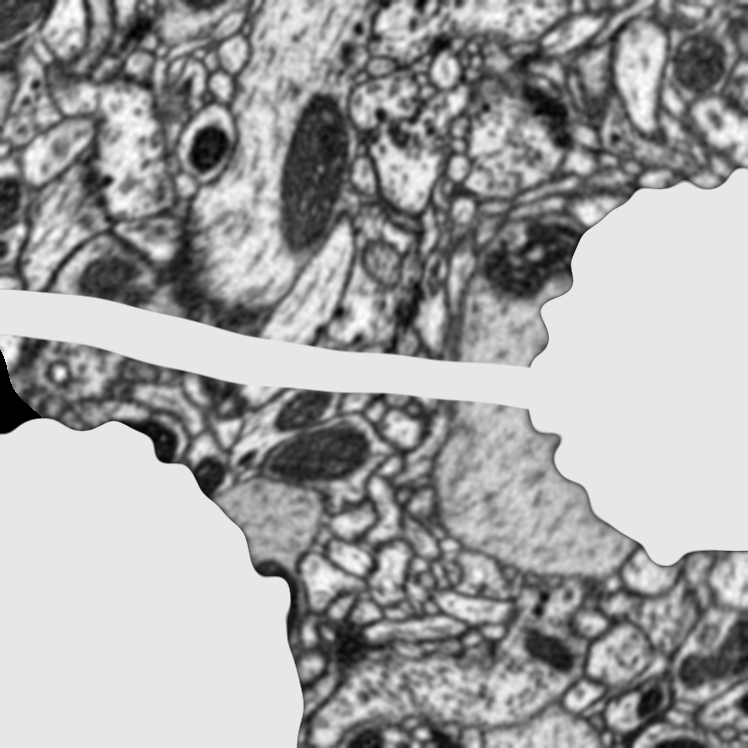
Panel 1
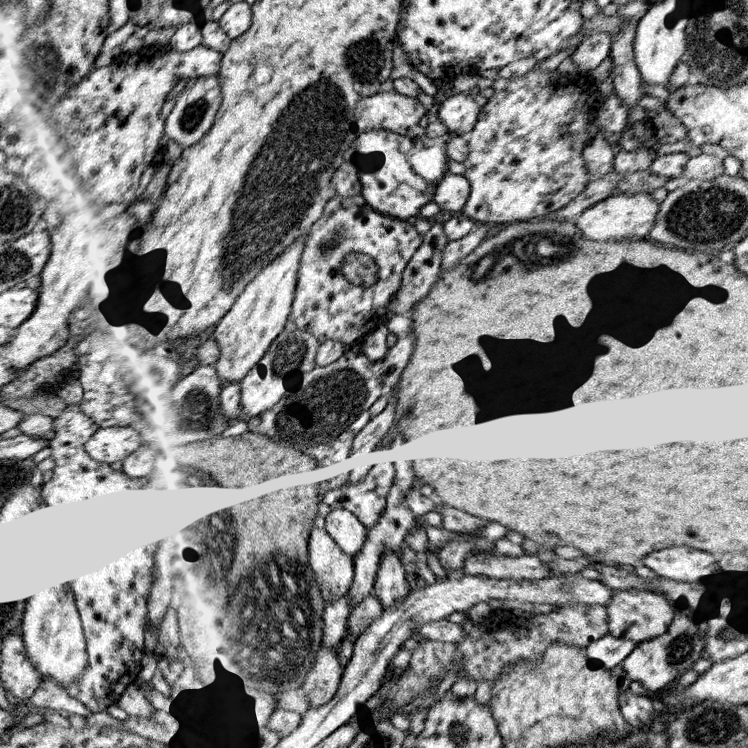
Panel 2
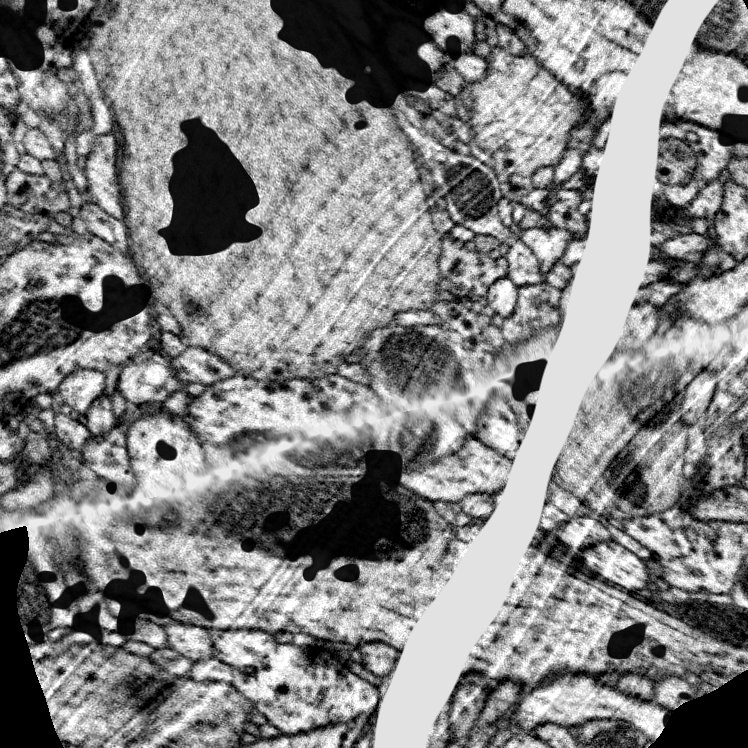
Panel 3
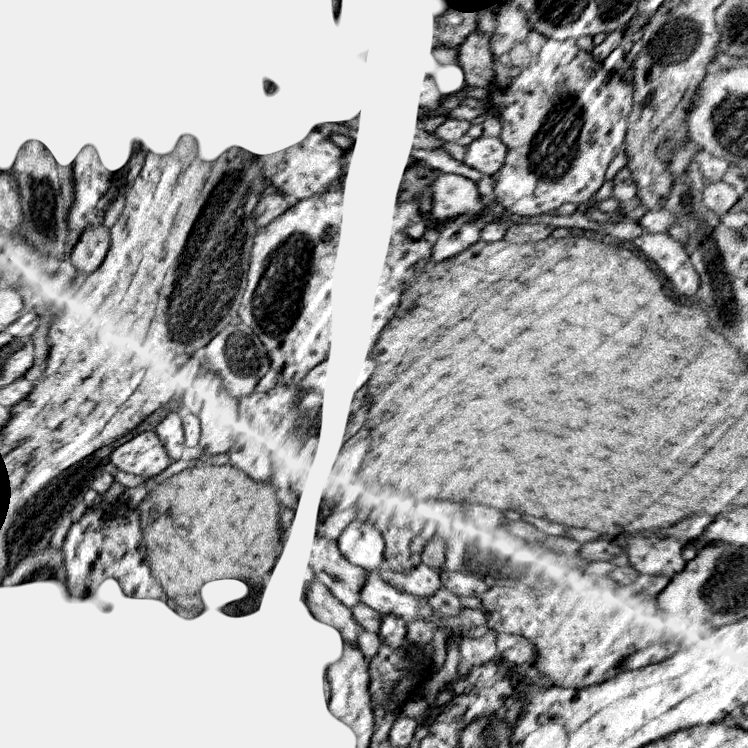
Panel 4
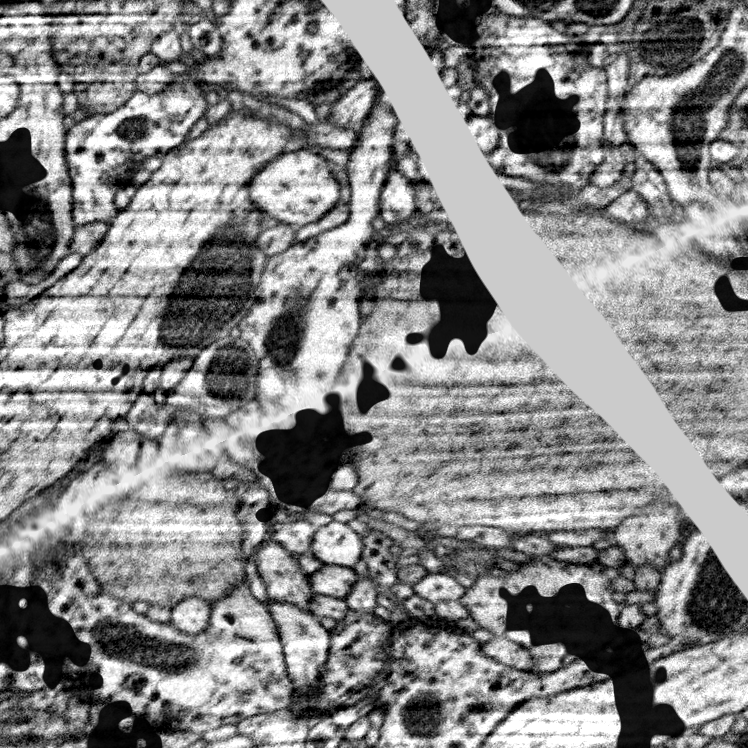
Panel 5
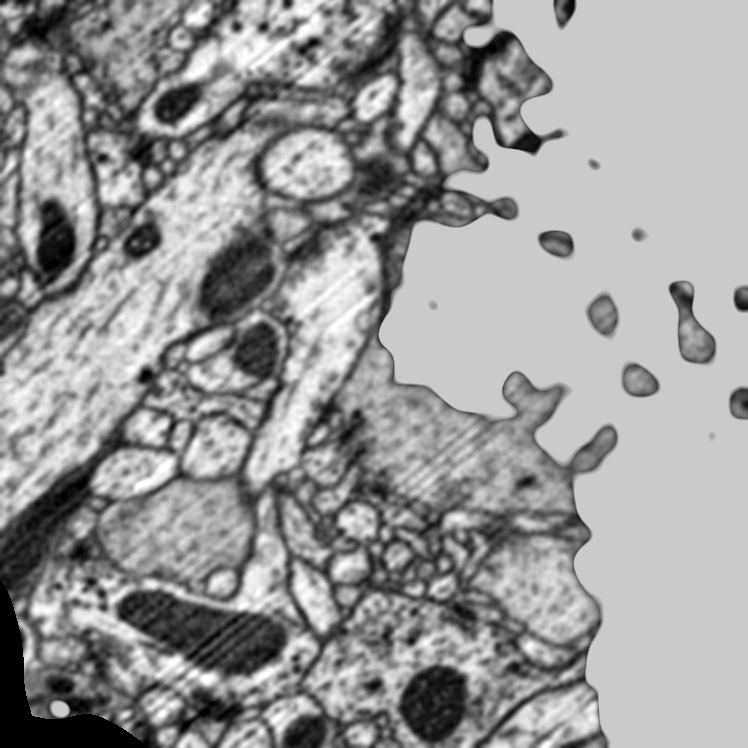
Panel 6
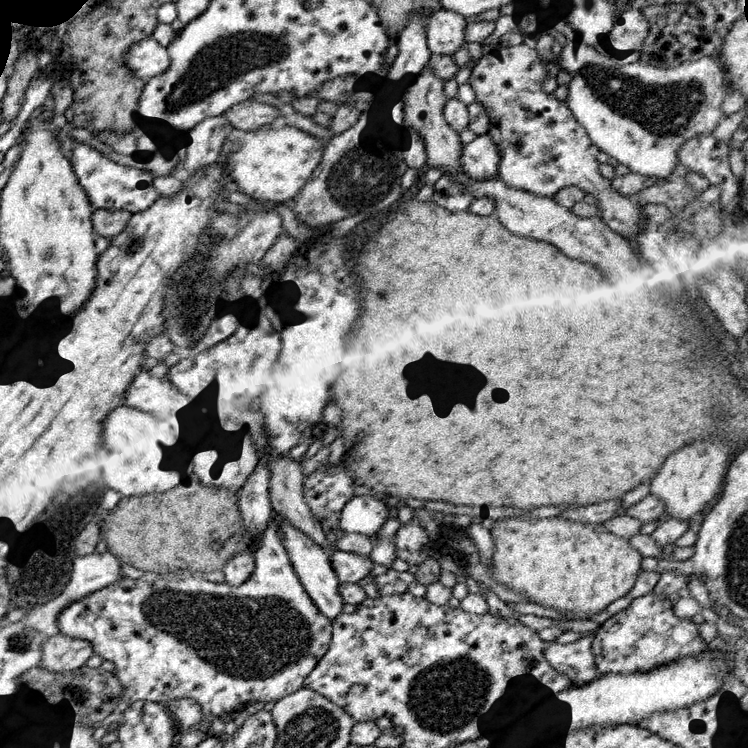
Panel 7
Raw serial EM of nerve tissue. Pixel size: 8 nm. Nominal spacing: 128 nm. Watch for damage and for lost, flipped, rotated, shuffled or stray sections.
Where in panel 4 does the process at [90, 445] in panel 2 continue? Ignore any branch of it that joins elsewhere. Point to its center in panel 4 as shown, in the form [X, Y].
[146, 454]

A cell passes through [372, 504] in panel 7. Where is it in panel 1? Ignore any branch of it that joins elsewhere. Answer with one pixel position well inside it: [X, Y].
[350, 558]

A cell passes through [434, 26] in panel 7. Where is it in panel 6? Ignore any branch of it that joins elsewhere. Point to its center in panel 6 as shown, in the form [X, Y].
[453, 24]

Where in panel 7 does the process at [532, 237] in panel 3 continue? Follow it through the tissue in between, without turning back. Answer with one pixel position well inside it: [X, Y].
[349, 568]

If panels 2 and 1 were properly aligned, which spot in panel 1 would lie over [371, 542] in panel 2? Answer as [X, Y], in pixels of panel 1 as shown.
[371, 572]

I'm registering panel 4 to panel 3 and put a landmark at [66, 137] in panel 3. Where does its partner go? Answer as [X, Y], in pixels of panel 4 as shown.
[706, 230]

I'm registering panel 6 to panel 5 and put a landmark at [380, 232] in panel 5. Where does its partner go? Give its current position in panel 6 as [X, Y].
[415, 210]

